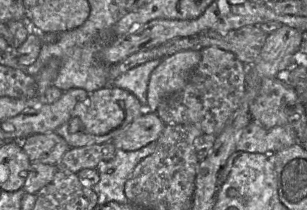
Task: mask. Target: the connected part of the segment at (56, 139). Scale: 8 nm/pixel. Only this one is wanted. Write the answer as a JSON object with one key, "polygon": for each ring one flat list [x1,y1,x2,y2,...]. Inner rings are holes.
{"polygon":[[55,131,30,135,20,142,31,162,57,165,70,149,67,142]]}

